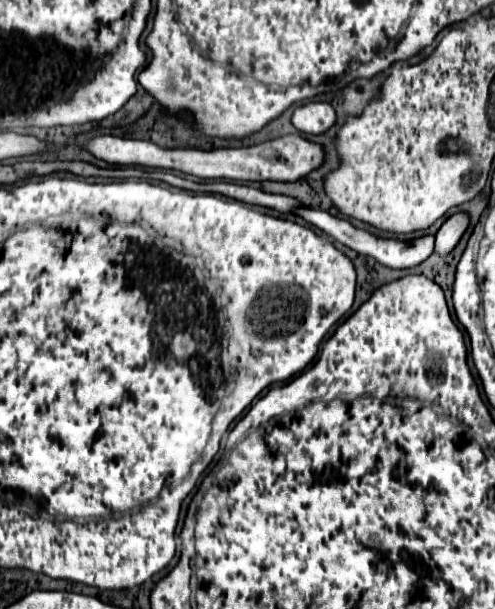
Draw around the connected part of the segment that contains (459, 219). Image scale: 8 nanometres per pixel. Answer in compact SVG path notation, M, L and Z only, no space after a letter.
M454 213L450 215L442 227L436 233L436 253L440 255L448 255L456 243L460 241L460 237L464 235L464 231L470 225L470 215L468 213Z

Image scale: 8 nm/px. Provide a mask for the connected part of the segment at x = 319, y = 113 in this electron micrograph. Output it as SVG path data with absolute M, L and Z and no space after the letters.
M306 103L296 107L292 115L292 123L296 129L308 135L326 133L336 123L336 111L330 103Z

